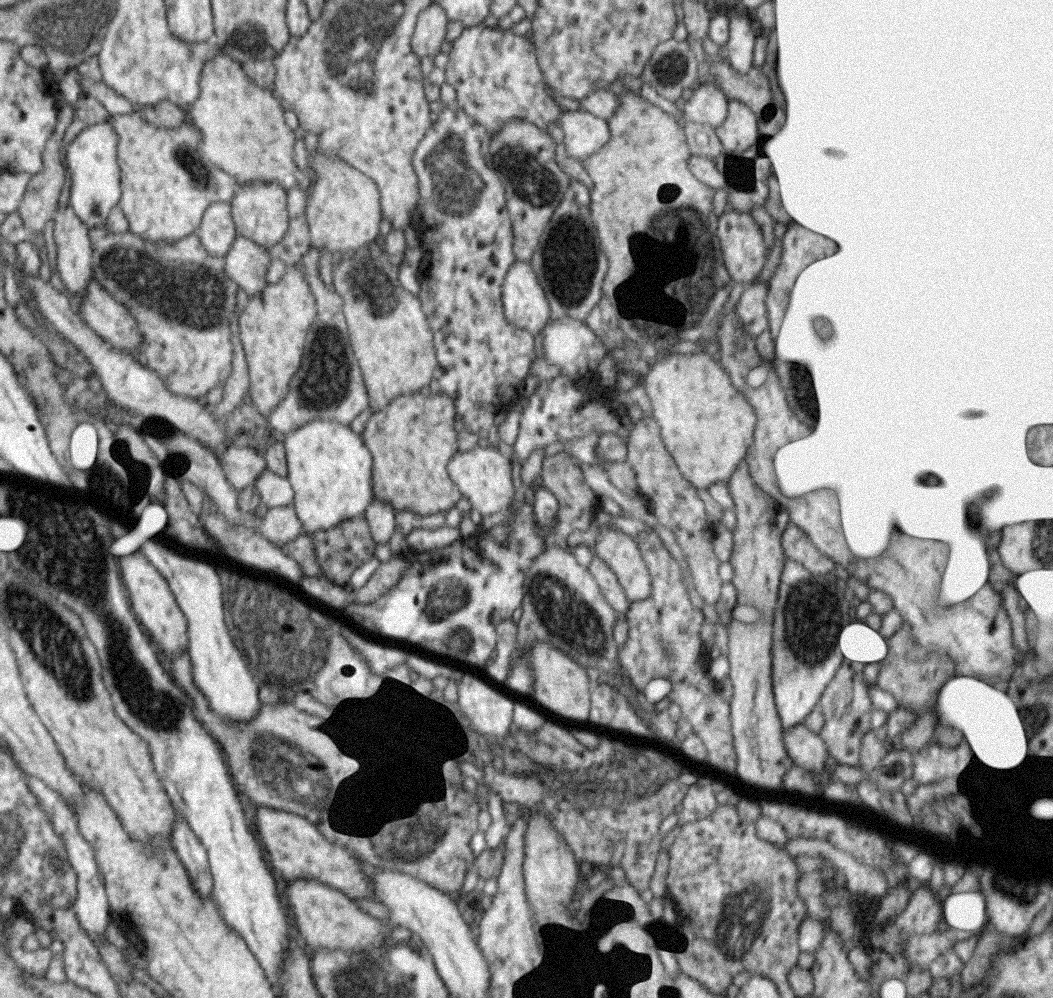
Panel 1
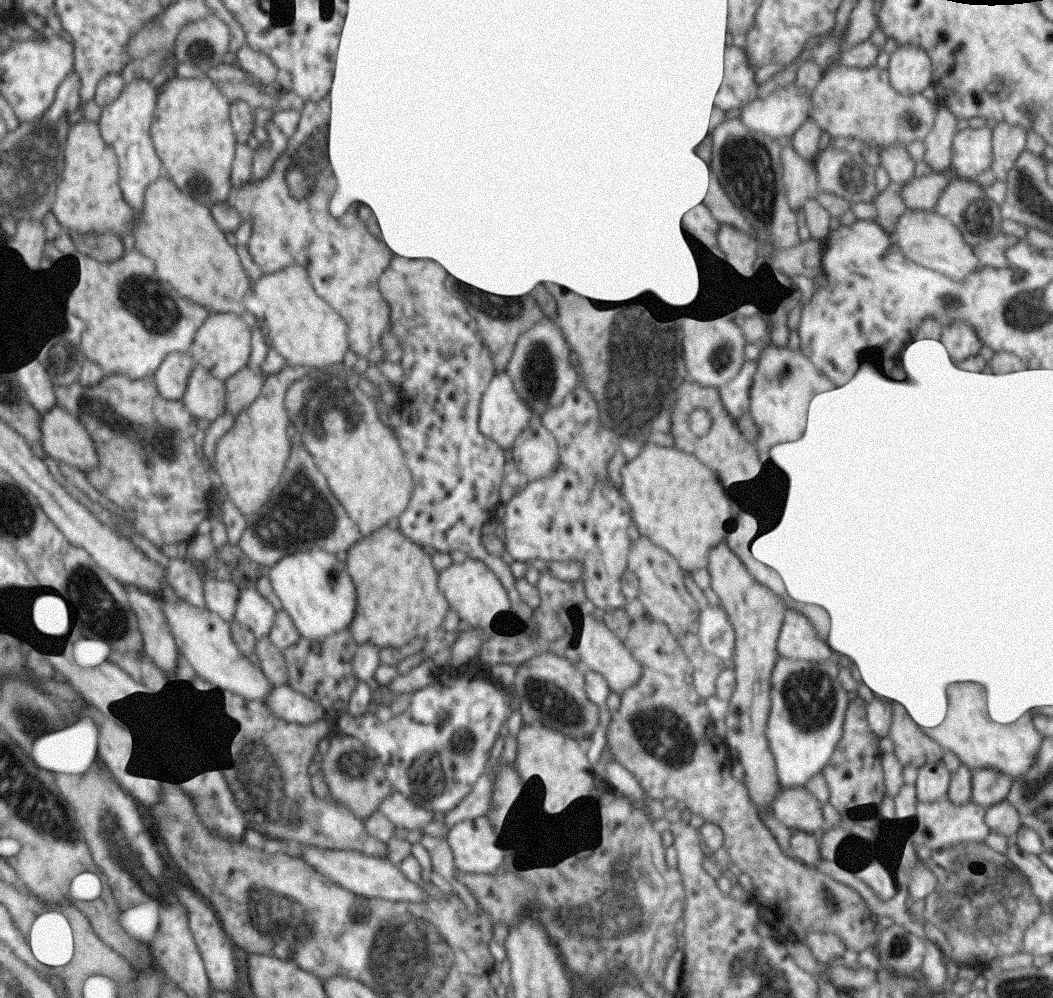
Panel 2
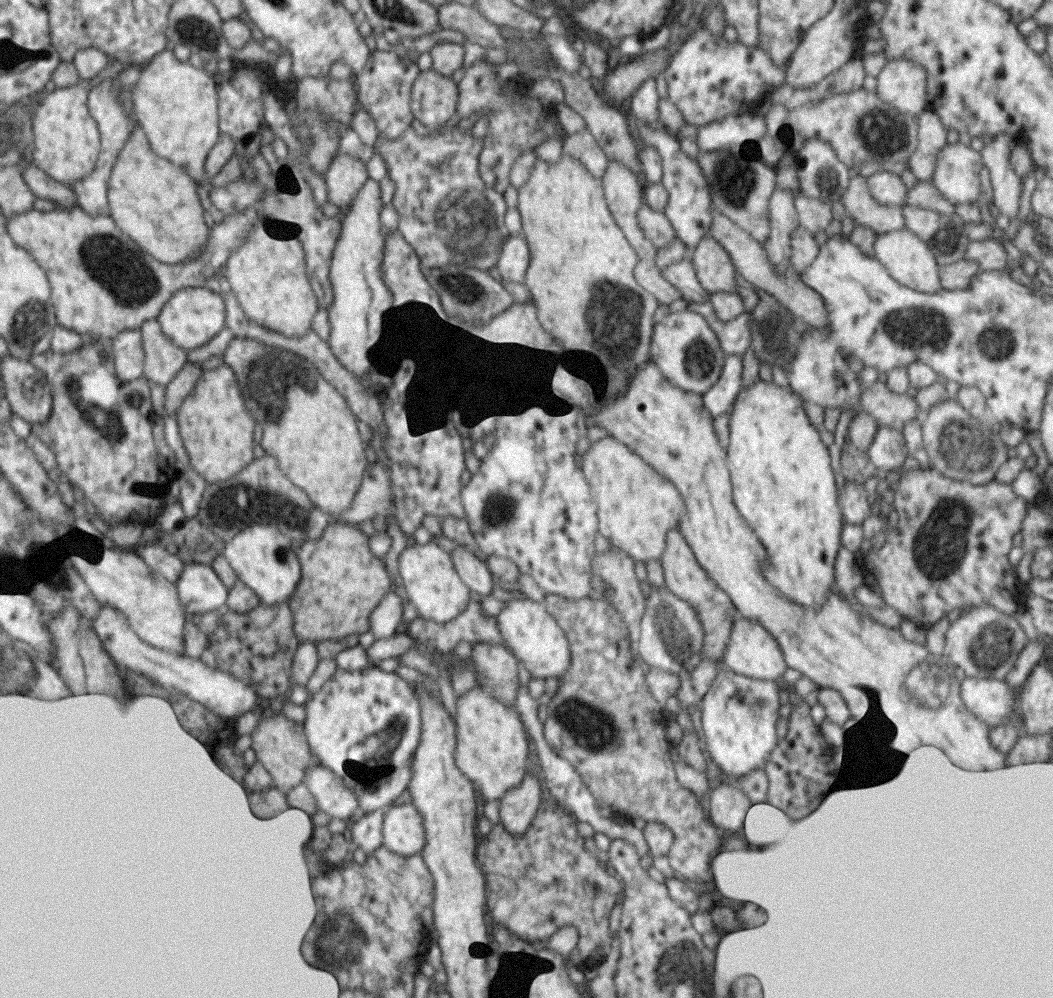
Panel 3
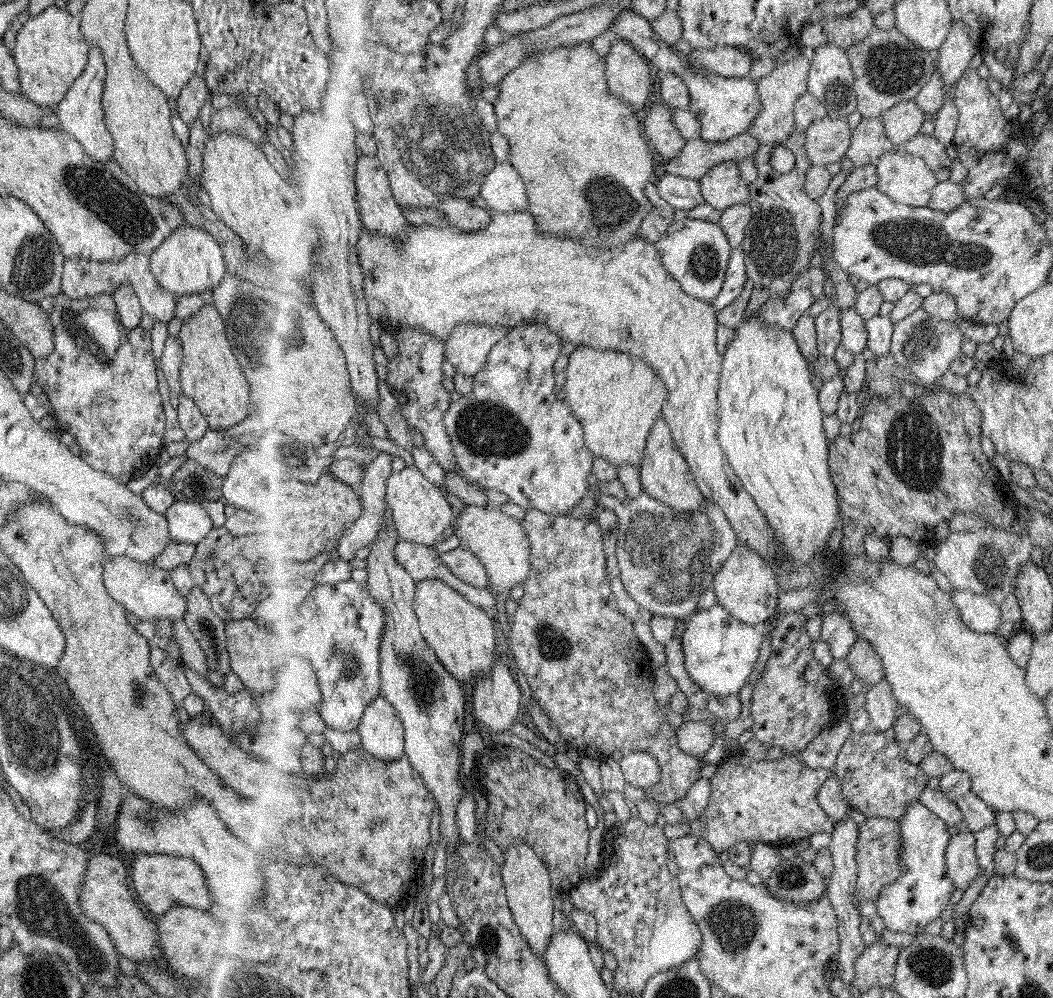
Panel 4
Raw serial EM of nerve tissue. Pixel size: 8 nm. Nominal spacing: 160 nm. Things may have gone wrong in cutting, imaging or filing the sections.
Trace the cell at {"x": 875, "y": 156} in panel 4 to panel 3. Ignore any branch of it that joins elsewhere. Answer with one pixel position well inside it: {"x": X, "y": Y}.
{"x": 857, "y": 204}

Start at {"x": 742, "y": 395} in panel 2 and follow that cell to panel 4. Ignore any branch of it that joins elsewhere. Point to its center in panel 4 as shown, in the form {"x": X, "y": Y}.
{"x": 735, "y": 277}

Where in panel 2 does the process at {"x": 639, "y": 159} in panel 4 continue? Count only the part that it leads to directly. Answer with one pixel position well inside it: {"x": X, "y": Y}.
{"x": 622, "y": 324}

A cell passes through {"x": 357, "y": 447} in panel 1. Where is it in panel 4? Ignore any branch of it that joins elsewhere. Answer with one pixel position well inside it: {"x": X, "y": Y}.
{"x": 252, "y": 485}

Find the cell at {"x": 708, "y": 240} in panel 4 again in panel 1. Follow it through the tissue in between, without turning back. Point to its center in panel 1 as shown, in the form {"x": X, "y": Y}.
{"x": 743, "y": 249}

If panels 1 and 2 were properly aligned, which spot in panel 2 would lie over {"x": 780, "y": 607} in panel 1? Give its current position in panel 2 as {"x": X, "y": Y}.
{"x": 777, "y": 693}

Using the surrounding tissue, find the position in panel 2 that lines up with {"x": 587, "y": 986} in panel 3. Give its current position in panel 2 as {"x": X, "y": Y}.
{"x": 658, "y": 986}

